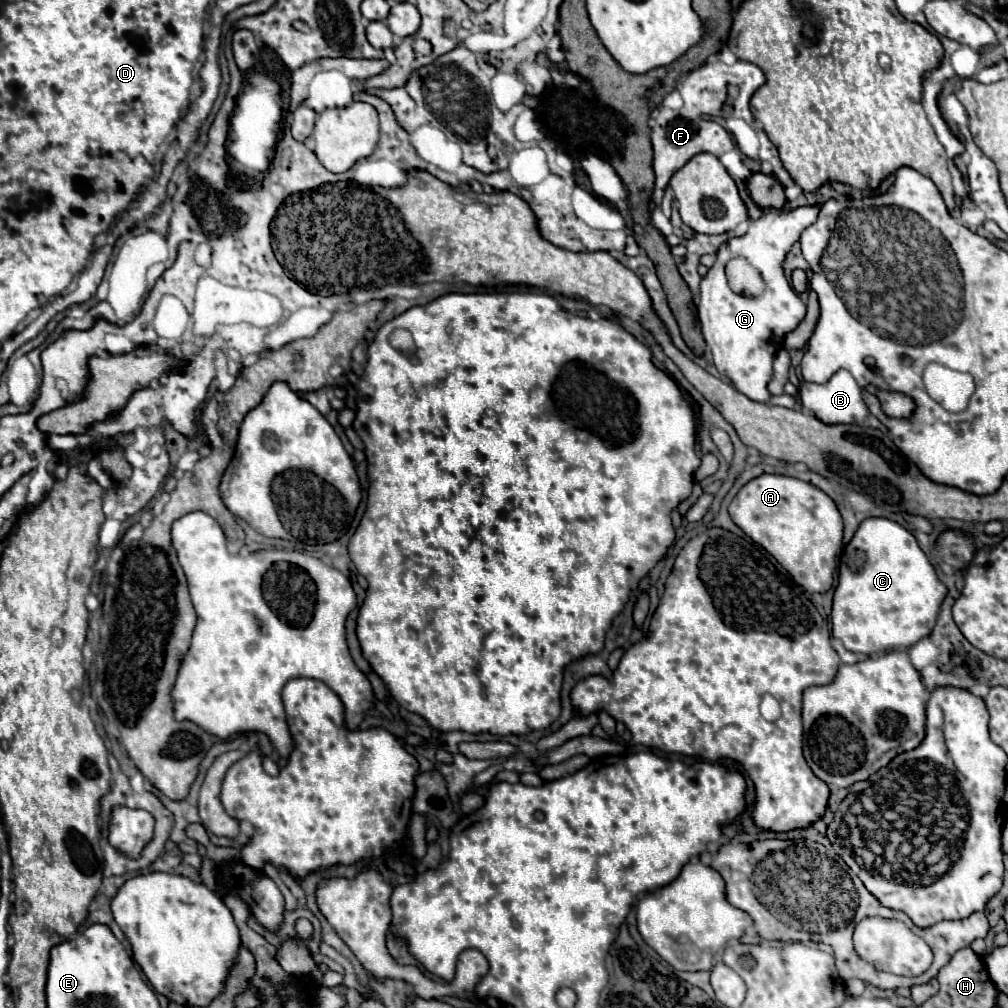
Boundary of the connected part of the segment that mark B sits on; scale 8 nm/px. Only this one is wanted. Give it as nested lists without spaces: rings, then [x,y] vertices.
[[[838,370],[828,382],[824,384],[800,384],[800,400],[802,406],[808,408],[820,422],[824,424],[862,424],[866,416],[870,414],[864,400],[862,400],[862,388],[860,384],[848,374],[848,370]]]

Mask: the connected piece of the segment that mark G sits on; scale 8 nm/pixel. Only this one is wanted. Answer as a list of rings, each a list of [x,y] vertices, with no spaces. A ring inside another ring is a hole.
[[[802,206],[790,212],[784,210],[764,210],[764,216],[750,224],[748,232],[738,238],[730,238],[720,250],[714,266],[702,278],[700,284],[700,306],[698,320],[702,326],[702,336],[712,350],[714,366],[722,376],[726,376],[738,392],[746,394],[750,400],[768,402],[768,382],[772,378],[772,360],[784,344],[784,336],[792,332],[804,318],[806,306],[800,296],[792,290],[784,278],[782,260],[788,250],[798,242],[804,228],[816,222],[820,206]],[[728,258],[748,258],[760,276],[764,278],[764,294],[760,298],[744,298],[744,294],[732,294],[728,290],[728,280],[724,278],[724,266]]]

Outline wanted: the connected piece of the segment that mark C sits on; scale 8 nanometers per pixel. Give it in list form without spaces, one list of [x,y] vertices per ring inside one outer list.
[[[866,518],[844,548],[844,554],[854,552],[852,566],[856,566],[856,572],[848,568],[844,556],[832,606],[832,632],[842,636],[844,648],[872,654],[908,648],[926,638],[936,624],[948,588],[938,580],[916,538],[894,520]]]

